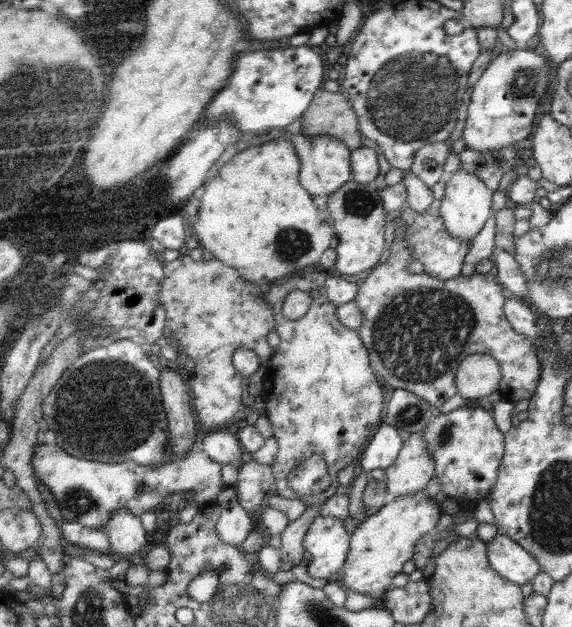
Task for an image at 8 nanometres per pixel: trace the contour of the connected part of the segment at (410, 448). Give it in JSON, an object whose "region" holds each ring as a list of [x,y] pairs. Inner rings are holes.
{"region":[[[413,434],[403,444],[403,451],[395,462],[386,470],[389,491],[396,499],[421,493],[427,482],[433,478],[434,460],[427,451],[427,442],[423,434]]]}

